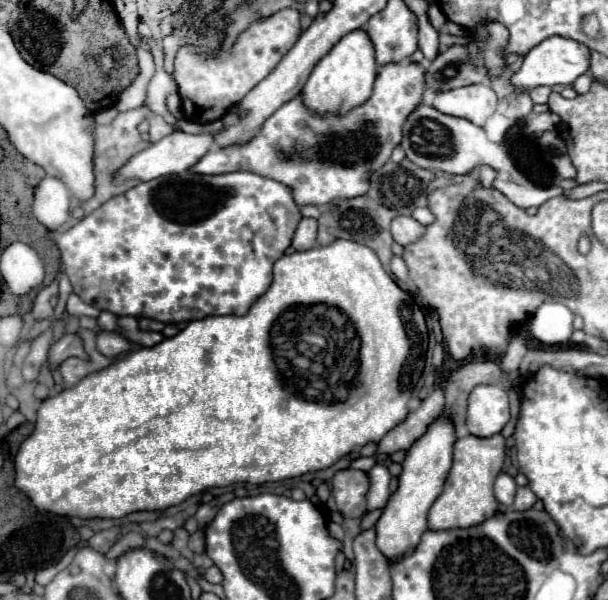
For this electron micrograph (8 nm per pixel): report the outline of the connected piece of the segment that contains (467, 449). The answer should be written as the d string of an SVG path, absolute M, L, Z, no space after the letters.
M466 434L454 444L454 464L446 476L444 490L432 504L428 512L430 530L448 530L448 528L468 528L484 522L486 518L498 512L498 502L494 498L492 486L504 464L504 438L494 434L490 438L478 438Z

